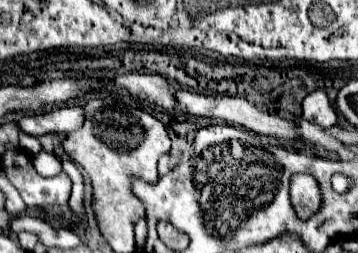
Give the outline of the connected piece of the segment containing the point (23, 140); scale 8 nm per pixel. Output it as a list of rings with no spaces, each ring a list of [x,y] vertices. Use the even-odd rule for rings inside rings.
[[[22,134],[20,136],[20,148],[24,150],[24,152],[28,152],[28,154],[36,154],[36,152],[40,152],[40,142],[38,142],[38,138],[34,138],[34,136],[26,136],[26,134]]]

